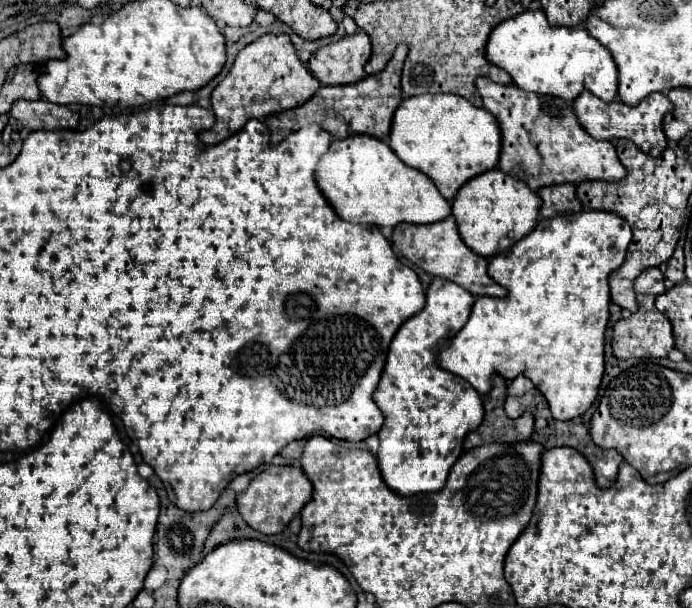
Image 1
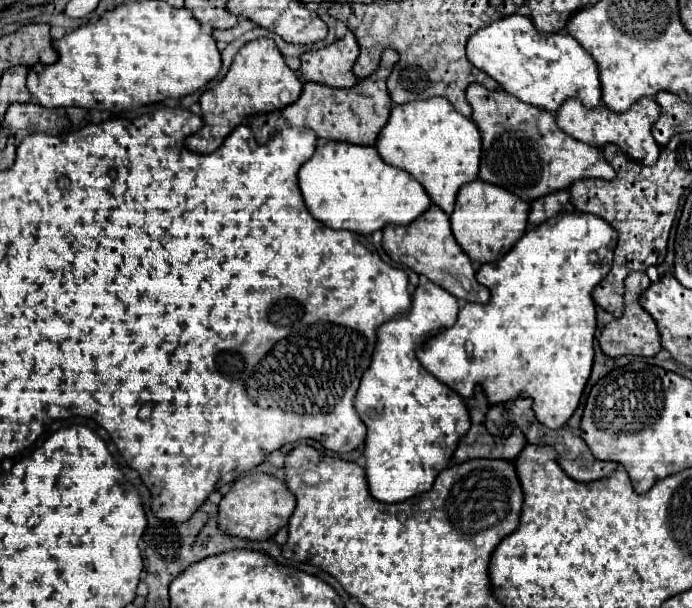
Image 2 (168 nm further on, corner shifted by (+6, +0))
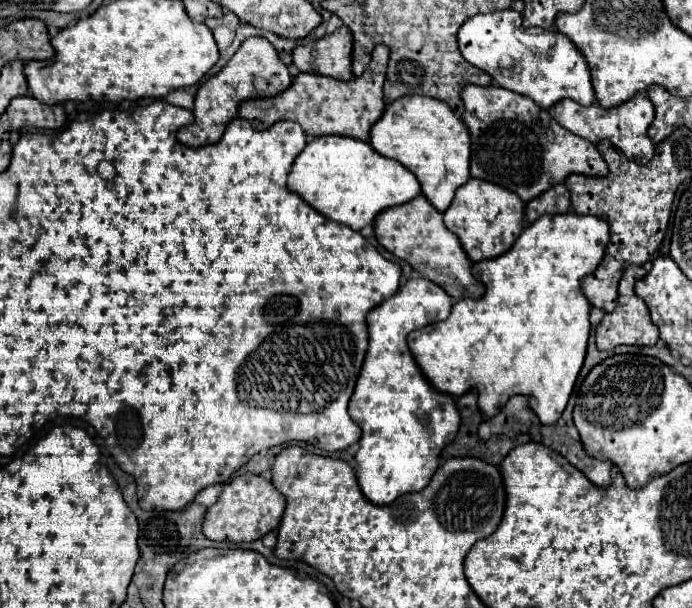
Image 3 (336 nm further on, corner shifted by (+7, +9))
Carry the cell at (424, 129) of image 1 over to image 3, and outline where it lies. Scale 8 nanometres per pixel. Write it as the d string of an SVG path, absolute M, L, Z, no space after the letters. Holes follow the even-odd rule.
M413 94L391 102L379 122L373 124L369 144L375 152L397 160L411 174L415 174L423 196L433 204L433 208L439 208L439 212L449 208L455 190L471 178L469 132L465 130L465 124L461 124L461 118L457 118L441 100Z

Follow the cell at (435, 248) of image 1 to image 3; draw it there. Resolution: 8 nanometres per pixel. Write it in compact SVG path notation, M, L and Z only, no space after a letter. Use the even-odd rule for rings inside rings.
M421 194L407 204L379 212L373 226L375 226L375 238L385 250L405 260L423 278L441 286L451 298L461 300L461 298L483 296L483 284L473 278L471 262L467 260L463 248L459 248L459 240L445 228L443 214L431 208L431 204L423 200Z

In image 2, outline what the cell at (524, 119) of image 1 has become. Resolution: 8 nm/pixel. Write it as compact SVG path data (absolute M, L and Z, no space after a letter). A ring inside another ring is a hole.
M472 83L466 89L466 99L472 105L472 119L482 133L478 177L516 193L522 201L532 203L536 197L566 189L584 177L600 177L608 181L616 177L616 171L604 159L602 151L566 135L558 127L554 113L528 105L504 89L488 91L480 83Z

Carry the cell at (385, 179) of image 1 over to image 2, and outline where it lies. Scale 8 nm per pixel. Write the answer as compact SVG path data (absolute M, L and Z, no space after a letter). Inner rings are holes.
M326 141L300 167L298 183L304 203L314 219L332 229L370 235L384 225L408 225L432 205L424 187L406 171L382 161L376 147Z

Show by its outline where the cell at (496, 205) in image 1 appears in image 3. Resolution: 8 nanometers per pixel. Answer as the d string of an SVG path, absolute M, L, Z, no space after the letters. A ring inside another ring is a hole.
M469 178L467 184L463 184L459 192L455 192L451 206L443 212L443 222L459 238L459 244L465 250L467 258L479 262L497 258L513 246L523 230L523 210L525 204L513 192L507 192L505 188L479 178Z

